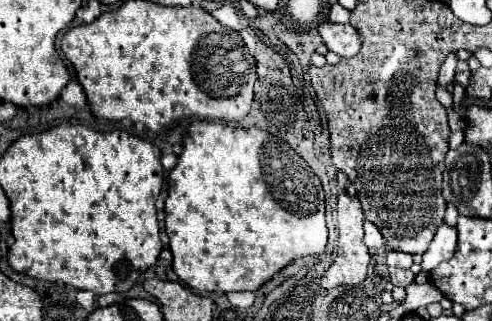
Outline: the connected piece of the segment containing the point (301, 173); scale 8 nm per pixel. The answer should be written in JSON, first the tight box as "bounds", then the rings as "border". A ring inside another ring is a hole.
{"bounds":[165,121,327,293],"border":[[[209,121],[189,125],[179,161],[167,177],[169,197],[165,199],[165,231],[171,239],[173,271],[185,285],[199,293],[257,291],[289,261],[325,251],[327,227],[321,181],[299,161],[293,163],[293,149],[285,141],[255,127],[243,129]],[[261,159],[267,159],[267,181]]]}

